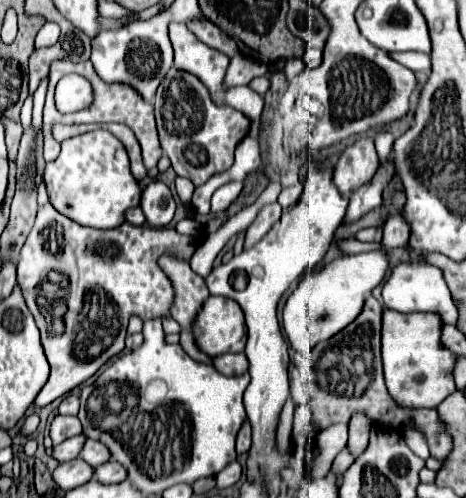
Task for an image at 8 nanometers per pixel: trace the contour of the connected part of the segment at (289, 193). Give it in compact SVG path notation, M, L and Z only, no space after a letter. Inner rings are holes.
M294 184L294 186L282 188L282 192L278 196L278 202L288 208L292 202L296 202L300 198L300 194L302 194L302 184Z

